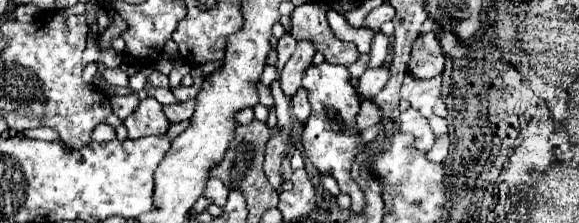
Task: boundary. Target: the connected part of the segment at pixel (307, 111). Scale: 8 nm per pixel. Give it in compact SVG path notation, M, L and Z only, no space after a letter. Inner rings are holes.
M300 88L294 96L292 96L292 114L300 120L300 122L306 122L306 118L310 118L312 114L312 108L310 108L310 102L308 102L308 94L304 88Z

